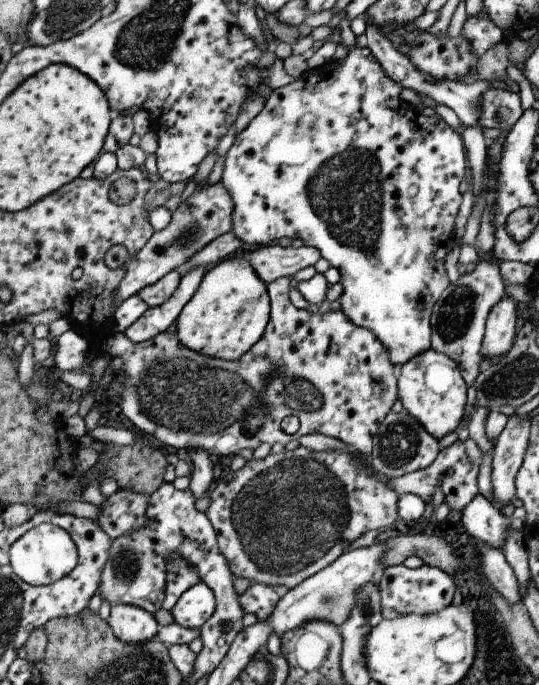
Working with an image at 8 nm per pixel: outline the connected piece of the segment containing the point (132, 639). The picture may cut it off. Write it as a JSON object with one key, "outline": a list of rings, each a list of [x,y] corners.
{"outline":[[[127,604],[111,606],[108,624],[118,640],[124,644],[144,644],[152,639],[158,639],[159,624],[154,615],[142,608]]]}

